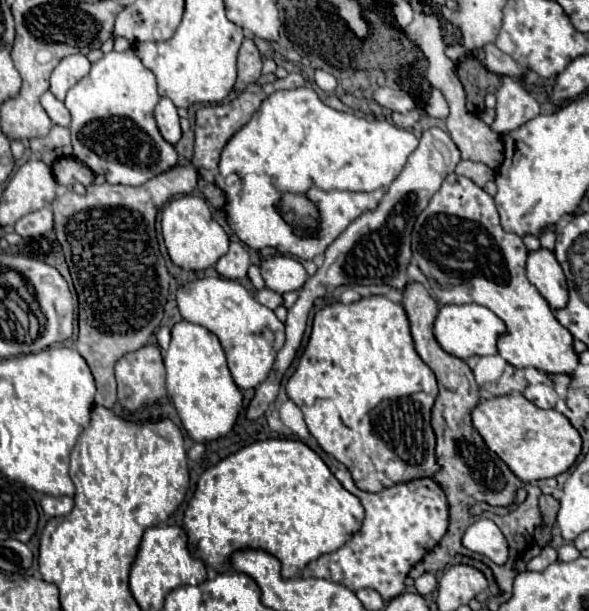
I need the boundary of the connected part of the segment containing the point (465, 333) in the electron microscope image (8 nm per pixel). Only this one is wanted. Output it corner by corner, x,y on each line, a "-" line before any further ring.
462,304
462,306
442,306
438,318
434,322
434,336
438,344
452,356
460,360
468,360
470,356
490,356
498,354
498,340
506,332
506,324
488,308
478,304

